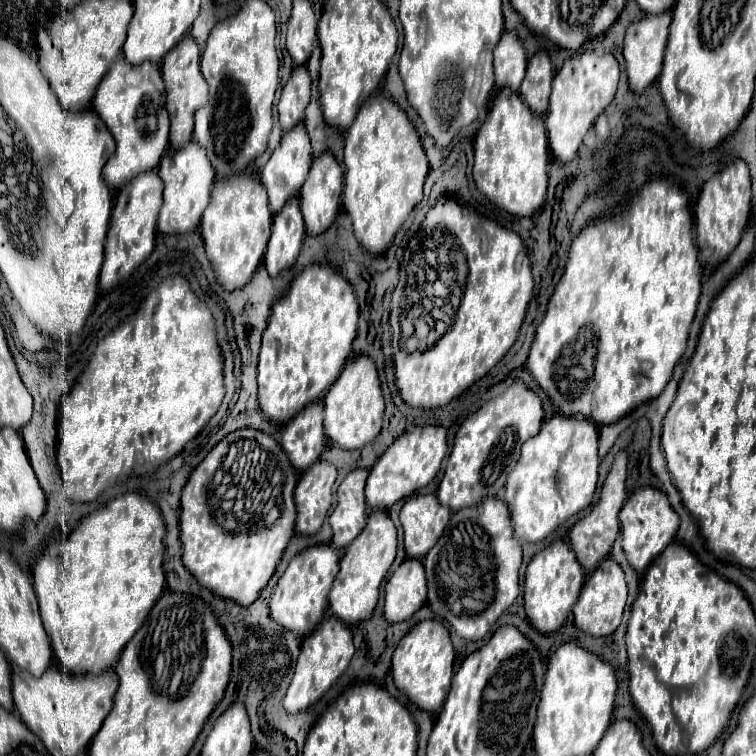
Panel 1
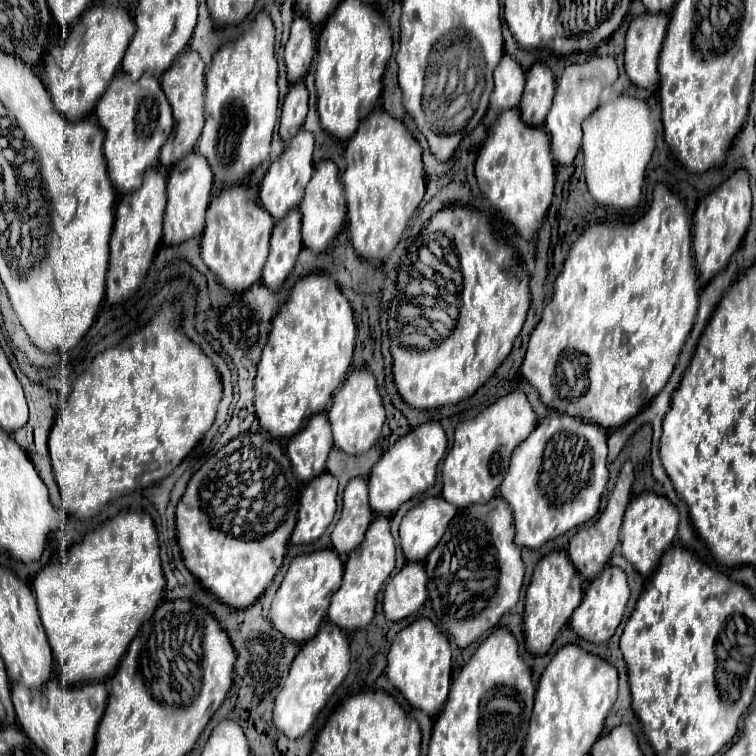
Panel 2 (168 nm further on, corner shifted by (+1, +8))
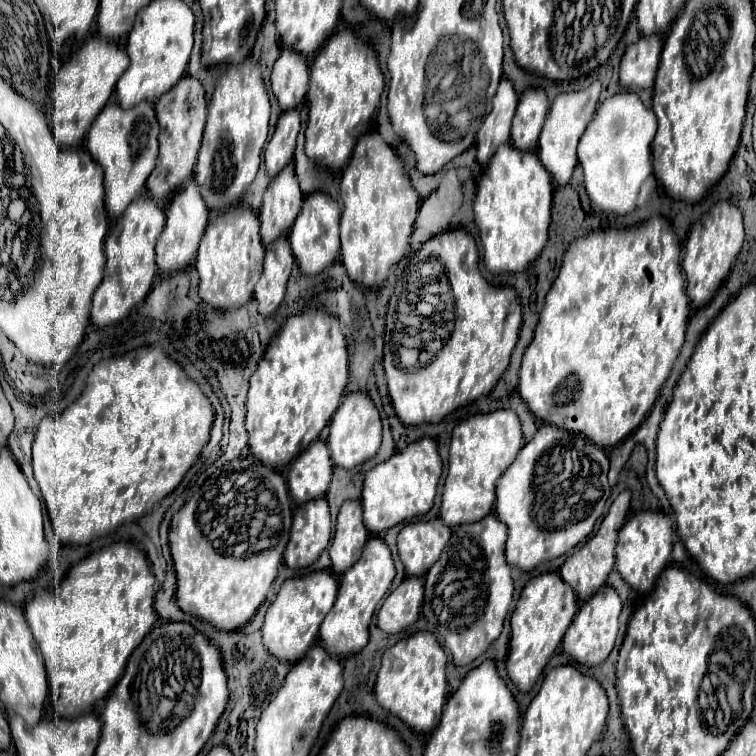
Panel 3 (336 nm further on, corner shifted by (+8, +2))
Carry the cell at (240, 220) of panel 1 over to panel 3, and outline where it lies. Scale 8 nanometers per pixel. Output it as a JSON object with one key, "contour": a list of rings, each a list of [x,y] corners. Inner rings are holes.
{"contour":[[[240,204],[230,206],[228,210],[224,210],[220,214],[220,218],[212,218],[206,226],[206,232],[200,240],[198,246],[198,256],[196,256],[196,270],[200,276],[200,298],[214,306],[214,308],[240,308],[242,304],[246,304],[252,296],[254,296],[254,286],[262,274],[262,262],[264,262],[264,244],[260,240],[260,222],[258,216],[254,218],[252,214],[248,214]]]}

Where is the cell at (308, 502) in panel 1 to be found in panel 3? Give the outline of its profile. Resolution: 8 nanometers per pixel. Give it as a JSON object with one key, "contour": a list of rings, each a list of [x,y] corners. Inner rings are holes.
{"contour":[[[316,498],[304,506],[298,506],[284,552],[284,564],[290,568],[306,568],[316,562],[330,540],[330,524],[326,498]]]}

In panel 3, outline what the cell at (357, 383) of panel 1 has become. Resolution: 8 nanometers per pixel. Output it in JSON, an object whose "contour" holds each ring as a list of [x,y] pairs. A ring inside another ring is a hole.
{"contour":[[[366,392],[346,394],[336,414],[330,420],[330,436],[326,442],[334,466],[354,468],[354,466],[364,464],[368,458],[372,458],[378,452],[380,442],[382,442],[382,422],[370,396]]]}

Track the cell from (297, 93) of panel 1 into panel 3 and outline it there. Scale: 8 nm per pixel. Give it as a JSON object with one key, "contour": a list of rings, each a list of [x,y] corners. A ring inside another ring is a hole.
{"contour":[[[296,108],[282,112],[276,130],[264,150],[266,172],[270,178],[274,178],[294,158],[298,130],[300,130],[300,112]]]}

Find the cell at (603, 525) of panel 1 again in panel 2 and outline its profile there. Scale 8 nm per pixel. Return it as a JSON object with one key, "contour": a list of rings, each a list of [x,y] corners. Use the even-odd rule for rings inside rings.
{"contour":[[[625,462],[625,466],[621,468],[621,472],[617,476],[617,482],[615,482],[613,492],[609,494],[609,502],[607,502],[605,512],[599,516],[599,520],[591,528],[579,530],[571,538],[571,542],[569,542],[569,550],[567,550],[569,552],[569,558],[571,558],[573,566],[577,568],[577,572],[587,582],[591,582],[595,576],[599,576],[599,572],[609,564],[615,546],[619,544],[619,528],[621,528],[621,522],[623,522],[625,508],[627,508],[627,504],[631,500],[631,484],[633,484],[633,466],[631,466],[631,462]]]}

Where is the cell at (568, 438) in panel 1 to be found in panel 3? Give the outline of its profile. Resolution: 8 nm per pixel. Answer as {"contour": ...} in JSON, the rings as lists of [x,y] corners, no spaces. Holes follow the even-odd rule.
{"contour":[[[542,424],[496,486],[496,516],[508,526],[506,562],[532,570],[590,536],[610,496],[606,450],[586,436]]]}

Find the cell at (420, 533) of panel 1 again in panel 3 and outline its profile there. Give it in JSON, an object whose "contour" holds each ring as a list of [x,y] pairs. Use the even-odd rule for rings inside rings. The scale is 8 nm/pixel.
{"contour":[[[440,518],[418,520],[402,526],[398,534],[398,554],[408,576],[424,576],[428,568],[440,558],[450,528]]]}

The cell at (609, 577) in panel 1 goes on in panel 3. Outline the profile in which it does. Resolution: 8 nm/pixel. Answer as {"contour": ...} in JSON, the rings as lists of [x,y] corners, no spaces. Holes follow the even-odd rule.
{"contour":[[[602,586],[592,598],[588,598],[576,618],[572,620],[572,626],[566,630],[562,648],[566,654],[570,654],[574,660],[586,664],[586,666],[596,666],[606,660],[606,656],[614,648],[614,640],[618,634],[618,614],[622,610],[622,602],[618,592],[612,586]]]}

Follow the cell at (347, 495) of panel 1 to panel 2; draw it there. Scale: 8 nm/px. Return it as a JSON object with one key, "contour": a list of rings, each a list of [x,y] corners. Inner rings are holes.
{"contour":[[[353,478],[343,494],[341,518],[331,532],[333,548],[339,554],[353,552],[365,538],[367,526],[373,522],[373,512],[369,508],[367,480]]]}

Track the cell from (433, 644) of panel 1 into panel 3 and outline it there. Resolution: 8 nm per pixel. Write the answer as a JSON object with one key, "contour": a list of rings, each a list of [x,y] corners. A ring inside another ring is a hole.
{"contour":[[[410,634],[382,654],[382,666],[374,686],[376,700],[382,708],[404,720],[412,730],[420,734],[432,732],[440,722],[442,706],[446,702],[446,662],[446,654],[432,634]]]}

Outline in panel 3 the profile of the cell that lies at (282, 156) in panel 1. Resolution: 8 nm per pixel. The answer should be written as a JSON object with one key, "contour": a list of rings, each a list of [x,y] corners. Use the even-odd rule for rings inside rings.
{"contour":[[[290,162],[276,178],[270,180],[262,198],[258,216],[260,216],[260,234],[264,244],[274,242],[278,236],[290,230],[300,212],[302,198],[304,196],[298,186],[294,162]]]}

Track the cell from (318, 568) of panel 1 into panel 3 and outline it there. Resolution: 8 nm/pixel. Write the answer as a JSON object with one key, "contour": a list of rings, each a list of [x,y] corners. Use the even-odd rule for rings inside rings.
{"contour":[[[316,570],[300,578],[288,578],[282,584],[276,600],[272,602],[264,618],[262,640],[266,650],[276,658],[282,658],[282,662],[300,660],[308,652],[308,648],[318,640],[320,622],[332,608],[336,592],[338,592],[338,582],[330,570]]]}

